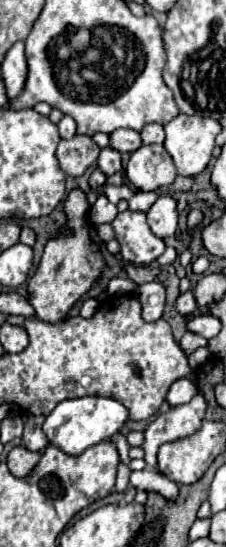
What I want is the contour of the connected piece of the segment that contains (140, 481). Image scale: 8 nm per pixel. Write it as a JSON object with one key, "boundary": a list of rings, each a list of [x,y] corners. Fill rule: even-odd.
{"boundary":[[[146,467],[144,470],[132,472],[130,485],[137,490],[156,490],[170,500],[176,496],[172,480],[154,468]]]}

